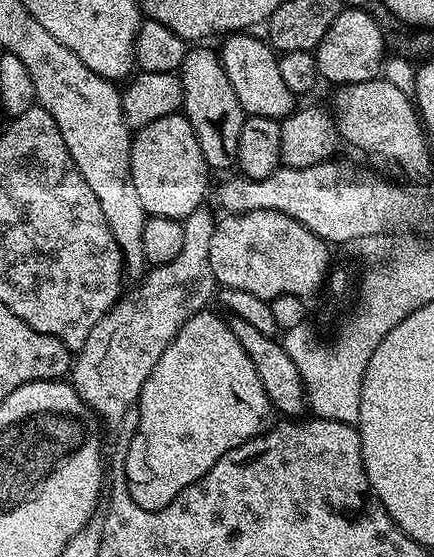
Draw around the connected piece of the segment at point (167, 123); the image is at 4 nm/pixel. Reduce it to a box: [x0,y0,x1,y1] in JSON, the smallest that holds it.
[131,114,209,221]

